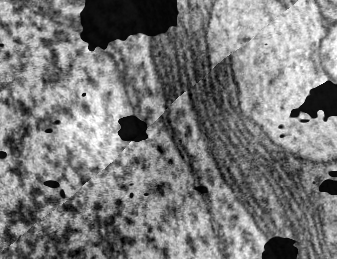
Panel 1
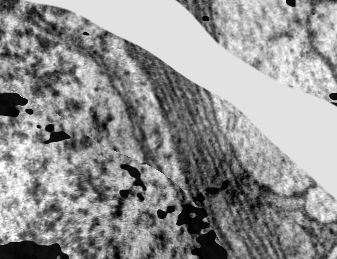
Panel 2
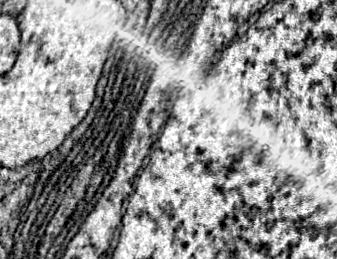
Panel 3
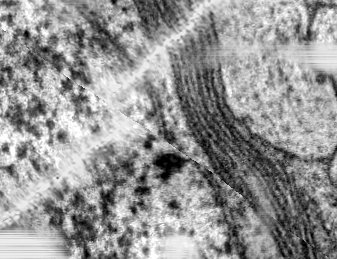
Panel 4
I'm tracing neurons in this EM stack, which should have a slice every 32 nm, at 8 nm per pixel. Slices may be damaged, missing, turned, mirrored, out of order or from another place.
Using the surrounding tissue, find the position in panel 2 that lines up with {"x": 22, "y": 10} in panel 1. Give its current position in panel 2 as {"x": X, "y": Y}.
{"x": 8, "y": 17}

